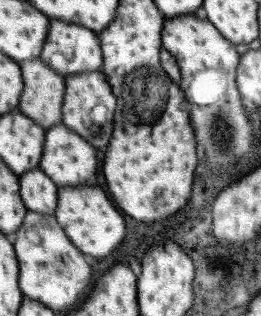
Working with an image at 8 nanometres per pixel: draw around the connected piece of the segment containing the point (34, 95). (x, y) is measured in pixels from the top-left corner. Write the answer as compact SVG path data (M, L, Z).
M40 57L24 60L18 66L23 90L17 108L44 130L61 123L64 77L52 71Z

